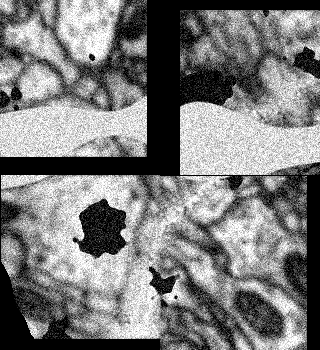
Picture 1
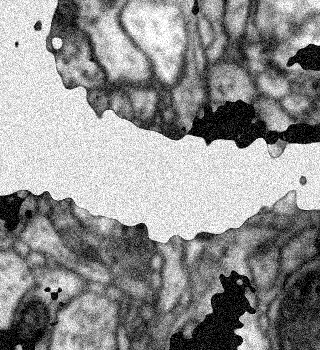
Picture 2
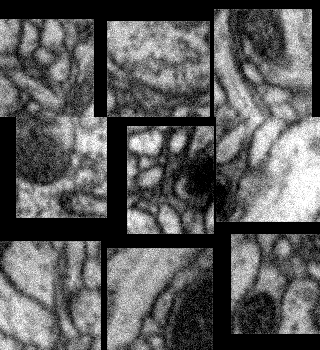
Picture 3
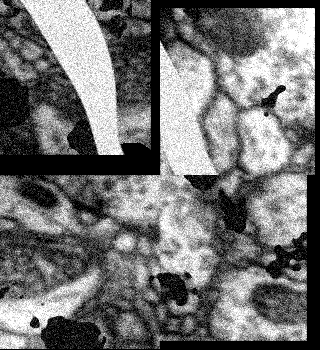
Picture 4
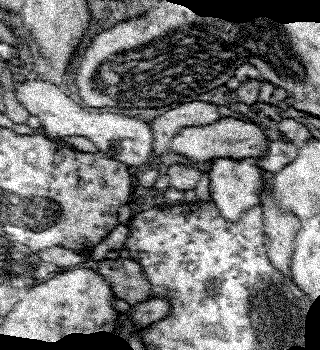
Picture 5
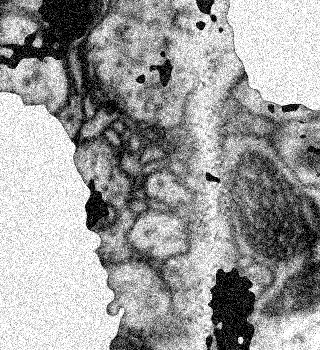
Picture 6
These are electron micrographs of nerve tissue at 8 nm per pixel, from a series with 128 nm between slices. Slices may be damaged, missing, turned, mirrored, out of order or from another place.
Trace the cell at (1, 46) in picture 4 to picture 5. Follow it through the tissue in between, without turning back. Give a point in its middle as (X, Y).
(244, 72)

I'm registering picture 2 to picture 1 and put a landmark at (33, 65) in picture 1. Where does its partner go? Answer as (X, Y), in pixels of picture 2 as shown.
(245, 74)

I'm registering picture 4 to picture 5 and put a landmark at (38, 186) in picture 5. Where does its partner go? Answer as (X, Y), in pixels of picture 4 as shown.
(130, 179)

